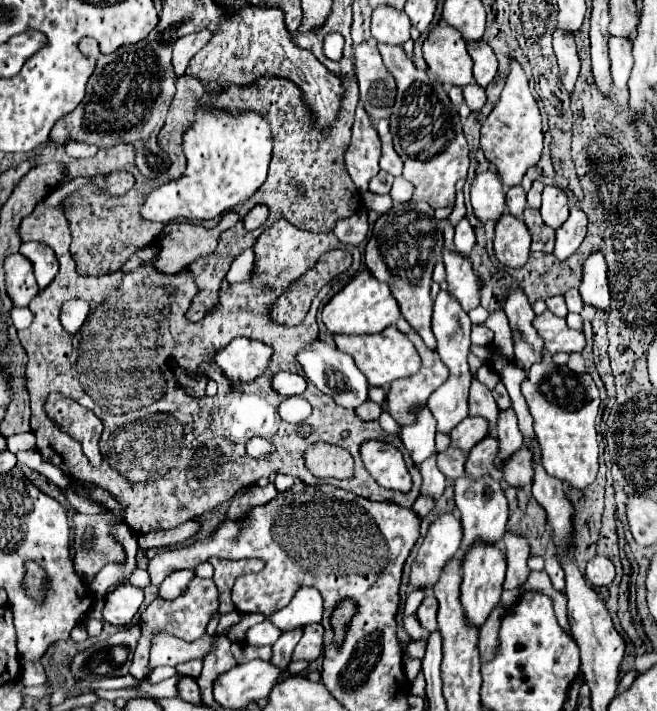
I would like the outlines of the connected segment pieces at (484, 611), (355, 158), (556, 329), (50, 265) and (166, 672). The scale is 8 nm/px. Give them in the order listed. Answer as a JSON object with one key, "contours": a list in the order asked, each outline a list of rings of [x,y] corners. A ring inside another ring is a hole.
{"contours":[[[[477,544],[477,548],[473,548],[473,552],[469,552],[469,556],[465,556],[461,604],[463,604],[471,624],[483,626],[489,612],[499,604],[499,598],[503,592],[501,590],[503,580],[505,580],[505,552],[497,544],[493,544],[493,548],[481,548],[481,544]]],[[[359,104],[353,124],[353,136],[345,152],[347,172],[359,192],[367,192],[369,180],[379,172],[379,156],[381,156],[381,140],[369,114]]],[[[545,310],[541,316],[537,316],[533,320],[533,326],[545,340],[545,348],[551,354],[557,354],[557,352],[571,354],[571,352],[581,352],[585,348],[583,332],[571,330],[565,324],[565,318],[559,318],[549,310]]],[[[25,242],[21,244],[21,254],[33,264],[33,272],[39,288],[47,288],[59,270],[55,252],[41,242]]],[[[161,666],[157,667],[148,677],[147,681],[150,684],[157,684],[167,678],[177,675],[178,672],[175,667]]]]}

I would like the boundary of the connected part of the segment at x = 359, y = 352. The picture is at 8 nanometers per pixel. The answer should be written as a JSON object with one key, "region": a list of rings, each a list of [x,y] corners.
{"region":[[[389,326],[389,328],[381,330],[379,334],[367,334],[367,336],[341,336],[341,334],[337,334],[335,344],[339,350],[353,356],[357,368],[365,374],[365,378],[369,378],[369,386],[389,388],[393,380],[413,376],[421,366],[417,350],[409,342],[409,338],[403,332],[399,332],[395,326]]]}

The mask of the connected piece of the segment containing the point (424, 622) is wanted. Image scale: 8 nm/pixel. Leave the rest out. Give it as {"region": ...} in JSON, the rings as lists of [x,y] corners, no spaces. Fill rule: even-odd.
{"region":[[[427,592],[427,596],[423,598],[423,602],[417,610],[417,618],[419,618],[421,626],[427,628],[429,632],[437,630],[437,598],[431,592]]]}

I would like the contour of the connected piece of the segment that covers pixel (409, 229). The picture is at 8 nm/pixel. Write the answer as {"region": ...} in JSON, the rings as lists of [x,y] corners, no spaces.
{"region":[[[413,200],[405,204],[393,204],[393,208],[387,214],[381,214],[373,226],[373,236],[369,238],[365,248],[367,268],[377,280],[389,284],[391,294],[401,308],[401,314],[415,328],[415,332],[419,332],[419,336],[431,350],[435,350],[437,340],[431,330],[433,302],[429,296],[429,286],[431,286],[431,272],[437,262],[437,256],[441,256],[441,250],[443,250],[443,234],[433,208],[425,202],[413,202]]]}

